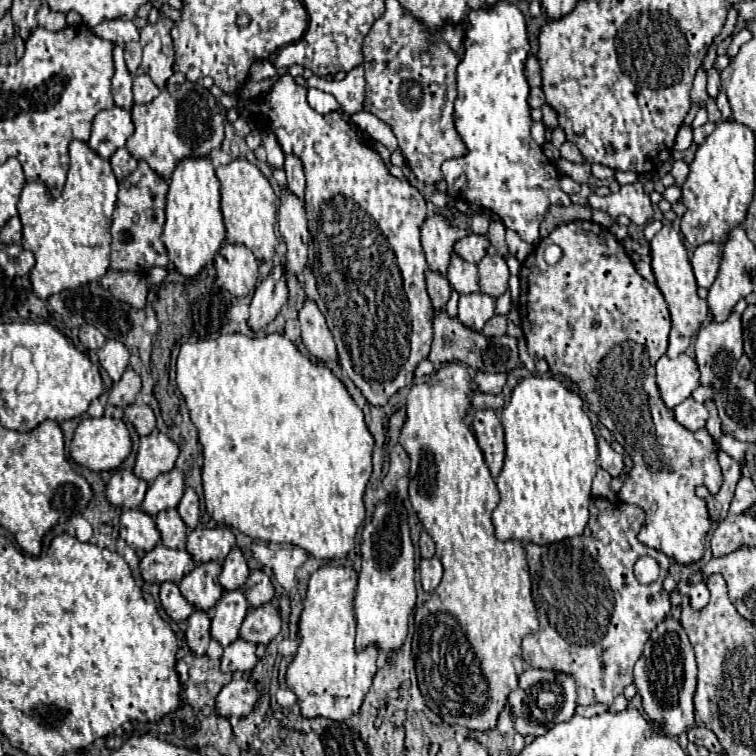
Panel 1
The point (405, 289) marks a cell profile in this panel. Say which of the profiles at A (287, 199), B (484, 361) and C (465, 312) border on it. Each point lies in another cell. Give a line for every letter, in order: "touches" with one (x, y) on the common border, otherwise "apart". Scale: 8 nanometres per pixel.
A: touches (309, 234)
B: touches (432, 333)
C: apart

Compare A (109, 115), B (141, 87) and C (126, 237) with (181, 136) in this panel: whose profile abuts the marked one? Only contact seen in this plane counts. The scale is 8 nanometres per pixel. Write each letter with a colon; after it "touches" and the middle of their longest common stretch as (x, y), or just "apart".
A: touches (133, 126)
B: touches (148, 102)
C: touches (153, 169)

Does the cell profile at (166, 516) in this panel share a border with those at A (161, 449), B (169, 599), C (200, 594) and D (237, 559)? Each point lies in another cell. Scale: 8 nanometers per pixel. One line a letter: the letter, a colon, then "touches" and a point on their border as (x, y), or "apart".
A: apart
B: apart
C: apart
D: apart

